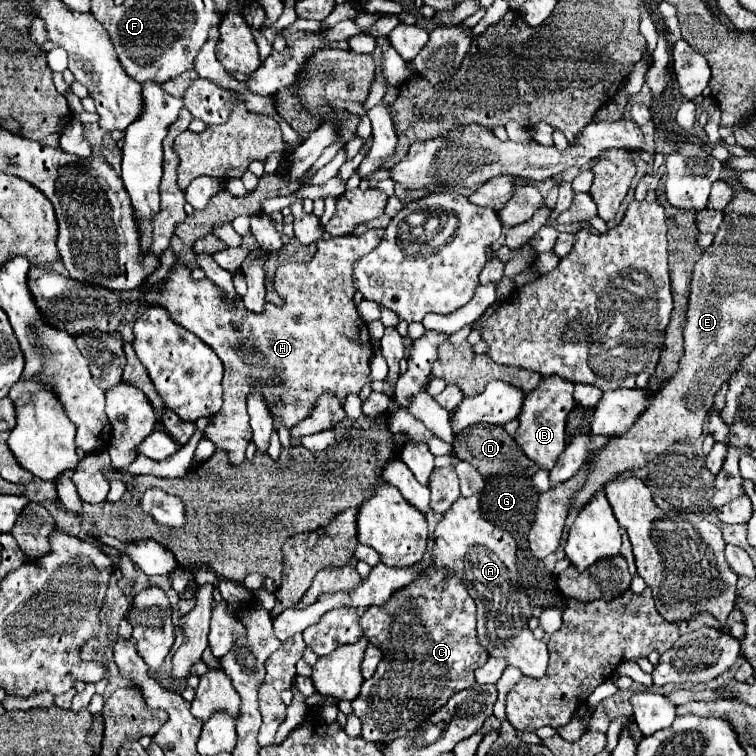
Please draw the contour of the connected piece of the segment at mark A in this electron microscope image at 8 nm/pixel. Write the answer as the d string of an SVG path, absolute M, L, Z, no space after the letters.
M481 492L465 498L459 496L453 506L443 514L435 528L435 536L443 536L443 546L435 546L433 570L449 570L461 574L461 584L477 606L477 636L479 644L493 658L505 658L509 666L515 666L529 678L541 678L547 670L547 644L537 640L529 630L531 606L527 594L519 588L519 572L515 566L517 544L505 528L489 522L481 512Z

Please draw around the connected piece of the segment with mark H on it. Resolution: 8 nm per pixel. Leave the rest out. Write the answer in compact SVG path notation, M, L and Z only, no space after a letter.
M375 228L367 230L361 236L331 238L329 242L319 240L317 252L311 262L301 264L290 262L277 268L275 290L279 292L279 296L283 296L285 304L275 306L267 302L261 314L249 312L247 316L247 310L241 304L237 304L237 308L233 308L233 304L225 304L223 300L225 296L217 292L217 286L209 278L193 280L191 270L181 262L171 268L171 276L165 280L161 288L155 288L153 284L141 288L141 294L149 304L165 308L179 326L197 334L197 338L209 344L221 358L225 366L225 376L223 376L225 398L221 412L215 414L209 426L205 428L205 438L209 438L217 446L217 450L227 450L229 460L233 464L241 464L245 460L245 448L251 442L251 426L245 400L253 384L257 384L257 388L265 392L265 398L273 408L273 414L279 414L285 426L291 428L311 412L321 392L333 392L335 396L339 396L341 402L345 402L345 396L361 392L361 388L369 382L369 360L373 356L373 350L371 350L371 338L367 338L369 336L367 326L363 324L363 320L355 310L353 272L355 272L355 262L367 252L371 252L379 244L381 236L383 228Z

